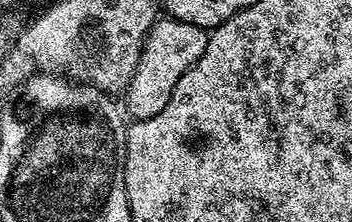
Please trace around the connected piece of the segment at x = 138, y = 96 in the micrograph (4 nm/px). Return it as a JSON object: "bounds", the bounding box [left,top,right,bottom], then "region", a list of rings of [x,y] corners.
{"bounds":[126,16,209,119],"region":[[[167,16],[157,17],[152,27],[149,28],[144,46],[140,48],[137,68],[126,89],[129,110],[127,113],[129,115],[132,113],[133,119],[158,116],[158,112],[166,108],[166,100],[170,100],[178,80],[182,80],[184,73],[199,60],[202,52],[206,52],[208,35],[209,31],[203,26],[186,24],[182,20]]]}

